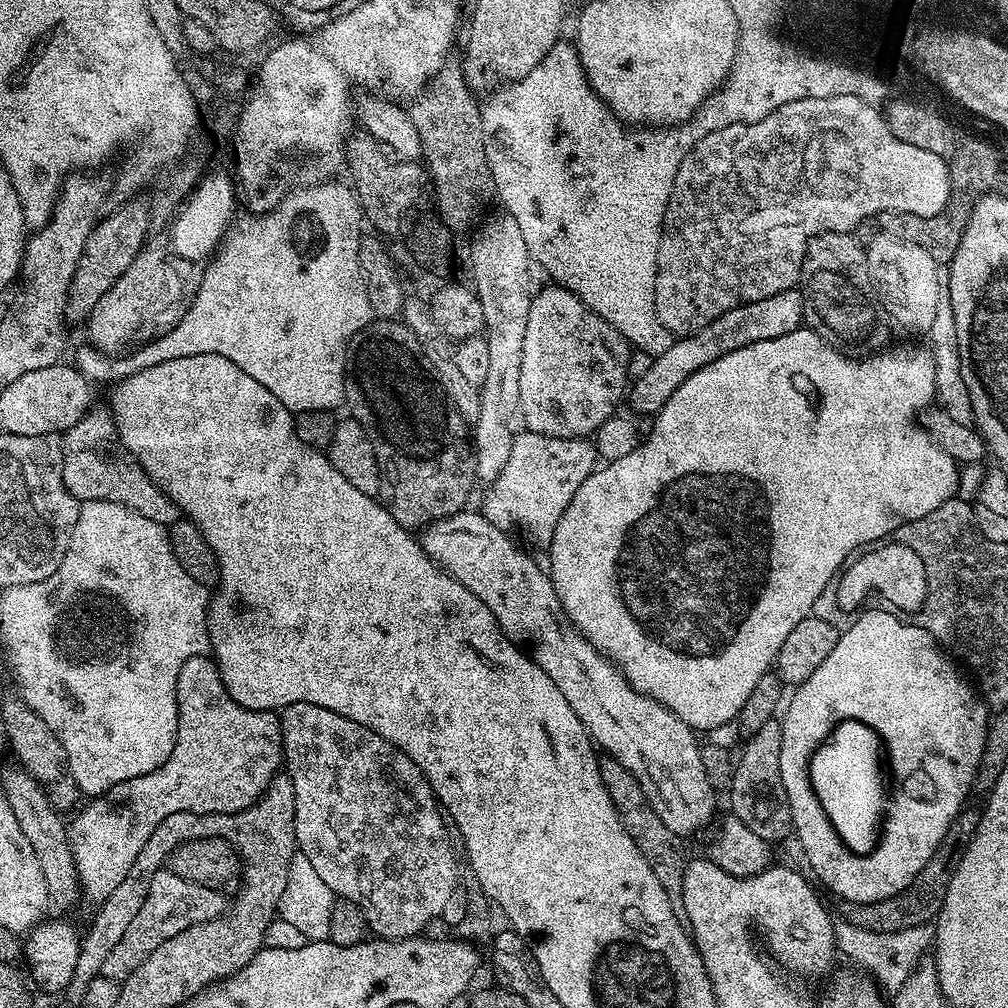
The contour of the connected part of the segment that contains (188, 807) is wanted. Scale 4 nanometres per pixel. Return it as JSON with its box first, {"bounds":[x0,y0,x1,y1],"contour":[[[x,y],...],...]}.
{"bounds":[68,655,284,906],"contour":[[[211,655],[186,658],[186,662],[182,662],[182,670],[178,670],[176,705],[178,730],[170,758],[166,758],[166,762],[158,766],[158,770],[130,778],[126,782],[118,782],[118,786],[114,786],[103,796],[89,799],[88,805],[85,803],[68,824],[68,841],[72,847],[76,874],[80,879],[80,890],[83,899],[88,899],[92,906],[99,906],[103,900],[110,898],[110,894],[114,894],[122,878],[126,878],[130,866],[134,866],[138,850],[146,846],[146,838],[150,838],[150,834],[154,834],[156,827],[165,823],[170,814],[241,812],[264,795],[270,782],[281,771],[284,743],[279,715],[275,711],[243,708],[241,704],[234,702]]]}

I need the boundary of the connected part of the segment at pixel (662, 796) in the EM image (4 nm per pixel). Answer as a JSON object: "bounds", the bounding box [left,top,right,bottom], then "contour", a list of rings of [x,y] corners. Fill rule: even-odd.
{"bounds":[422,510,716,838],"contour":[[[465,510],[448,516],[445,520],[437,520],[428,525],[422,532],[424,553],[442,569],[462,582],[464,590],[480,601],[483,607],[494,614],[500,629],[504,631],[504,639],[514,642],[527,652],[542,670],[546,670],[550,682],[562,690],[566,702],[570,702],[570,710],[578,714],[582,726],[592,737],[597,749],[605,748],[607,755],[616,760],[636,780],[640,781],[642,790],[650,802],[650,806],[662,818],[662,822],[670,831],[687,838],[691,832],[700,832],[712,820],[716,812],[716,796],[712,784],[703,769],[702,744],[697,733],[682,718],[678,718],[669,708],[663,708],[658,701],[642,695],[628,685],[628,679],[621,674],[612,661],[605,658],[598,649],[587,640],[581,632],[577,632],[565,619],[564,608],[556,596],[552,578],[543,567],[540,568],[508,537],[503,528],[494,526],[485,518],[483,511]]]}

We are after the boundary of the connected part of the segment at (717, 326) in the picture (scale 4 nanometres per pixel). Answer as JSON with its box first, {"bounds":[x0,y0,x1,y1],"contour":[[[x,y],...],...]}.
{"bounds":[626,287,804,417],"contour":[[[799,287],[782,290],[782,294],[770,294],[770,298],[738,306],[722,314],[722,318],[714,318],[710,326],[692,332],[689,336],[673,339],[673,344],[665,352],[656,352],[650,362],[650,370],[637,380],[631,381],[630,391],[626,396],[627,403],[632,403],[631,411],[637,417],[655,417],[662,410],[662,406],[670,402],[670,394],[674,394],[674,390],[678,390],[678,386],[682,386],[682,382],[686,382],[690,374],[702,370],[702,366],[710,366],[710,362],[718,362],[722,354],[734,354],[734,350],[742,350],[742,346],[782,338],[782,334],[790,334],[803,324],[804,294]]]}

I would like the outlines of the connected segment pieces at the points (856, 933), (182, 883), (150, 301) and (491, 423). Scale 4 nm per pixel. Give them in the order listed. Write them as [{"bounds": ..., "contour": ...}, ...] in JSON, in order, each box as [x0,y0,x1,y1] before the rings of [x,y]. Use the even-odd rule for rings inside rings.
[{"bounds":[832,919,934,994],"contour":[[[837,919],[832,929],[836,935],[836,947],[850,956],[857,969],[863,970],[885,993],[894,994],[904,985],[906,978],[918,966],[918,962],[933,947],[934,928],[932,924],[919,924],[897,932],[876,932],[873,928],[862,928],[849,920]]]},{"bounds":[103,870,226,982],"contour":[[[161,870],[154,874],[154,878],[148,887],[146,902],[142,902],[142,910],[130,922],[130,930],[122,934],[118,946],[110,950],[104,963],[103,976],[107,980],[122,982],[149,956],[162,942],[174,938],[182,930],[186,930],[195,924],[205,924],[225,915],[226,897],[223,892],[216,892],[206,886],[198,886],[186,878],[178,878],[178,874],[167,870]]]},{"bounds":[86,246,184,358],"contour":[[[151,246],[141,248],[134,262],[126,266],[126,274],[98,298],[98,306],[89,314],[86,329],[92,339],[89,340],[91,347],[105,356],[120,358],[131,348],[151,345],[157,336],[166,334],[176,325],[183,296],[184,288],[179,278],[172,276],[171,254]]]},{"bounds":[470,221,534,482],"contour":[[[499,221],[489,227],[485,228],[482,235],[473,237],[470,242],[472,244],[472,280],[470,279],[471,287],[474,289],[476,297],[482,302],[482,318],[484,319],[484,332],[488,341],[488,349],[490,350],[490,363],[488,372],[486,374],[486,382],[479,385],[478,395],[480,397],[480,413],[474,422],[474,451],[476,454],[476,478],[480,482],[491,482],[495,480],[497,474],[506,466],[506,458],[510,456],[512,449],[512,442],[514,439],[514,432],[508,429],[508,423],[511,422],[512,416],[508,412],[515,413],[520,407],[520,387],[518,386],[518,378],[522,378],[522,342],[526,342],[526,318],[530,314],[530,306],[532,305],[532,297],[534,295],[534,287],[532,288],[532,272],[528,269],[530,265],[530,257],[528,255],[528,247],[522,238],[520,228],[511,222],[506,222],[503,226]]]}]

